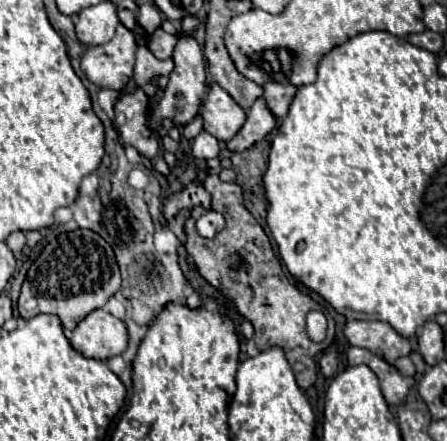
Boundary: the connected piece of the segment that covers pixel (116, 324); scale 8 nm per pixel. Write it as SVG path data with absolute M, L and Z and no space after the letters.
M99 308L77 324L69 342L85 358L107 360L127 348L127 328L125 322Z

